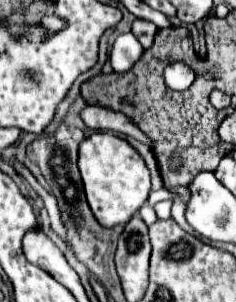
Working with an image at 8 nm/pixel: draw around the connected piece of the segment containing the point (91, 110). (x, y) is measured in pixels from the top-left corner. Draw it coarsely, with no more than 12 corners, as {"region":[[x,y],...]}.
{"region":[[85,106],[91,130],[123,132],[149,146],[149,138],[121,112]]}

